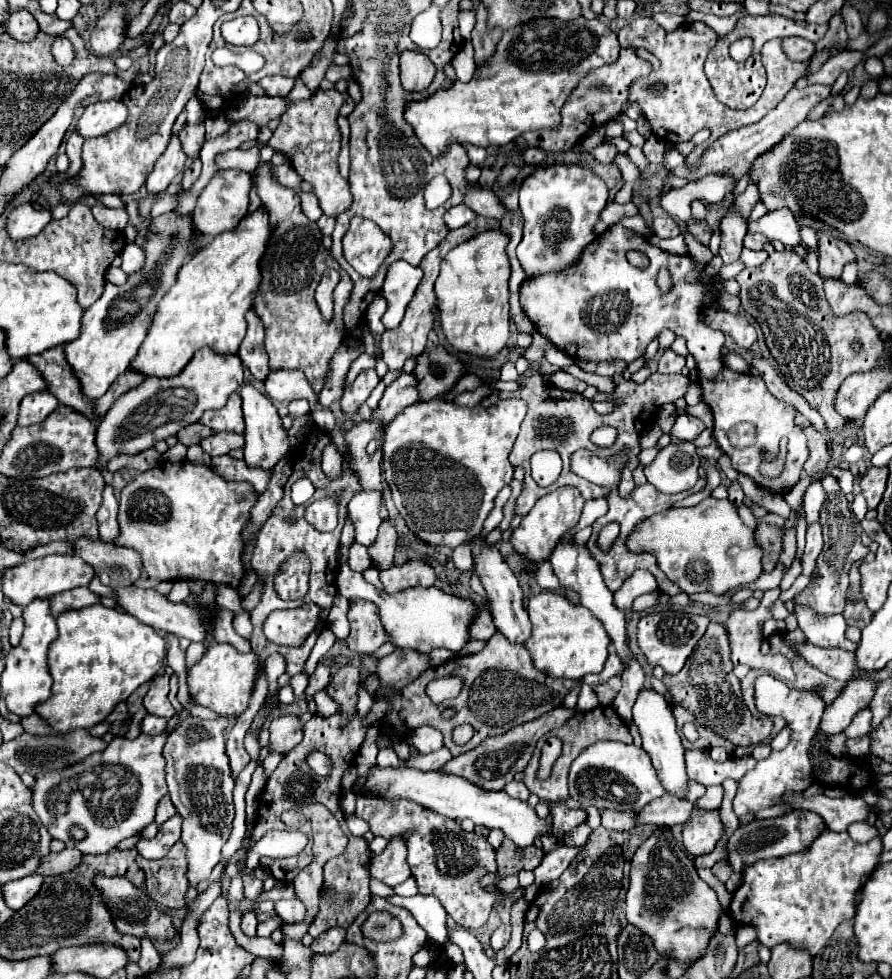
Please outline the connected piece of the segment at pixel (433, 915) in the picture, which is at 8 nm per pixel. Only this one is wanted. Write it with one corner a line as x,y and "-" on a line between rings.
421,894
411,897
393,895
388,902
409,910
415,916
415,920
421,924
421,928
427,932
427,936
433,944
443,946
447,942
447,934
449,934
447,932
447,914
437,898
421,896

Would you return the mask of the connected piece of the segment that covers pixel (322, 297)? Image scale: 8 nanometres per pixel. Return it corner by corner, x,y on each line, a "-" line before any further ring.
327,270
315,291
315,299
325,320
329,321
329,312
333,312
333,291
339,282
335,270

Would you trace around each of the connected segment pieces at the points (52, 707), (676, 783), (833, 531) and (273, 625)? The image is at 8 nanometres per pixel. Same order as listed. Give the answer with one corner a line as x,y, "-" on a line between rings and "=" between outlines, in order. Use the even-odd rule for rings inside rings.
103,604
59,614
57,628
59,638
49,646
53,694
49,702
37,706
37,714
43,716
55,732
69,732
75,728
89,730
103,722
119,702
125,702
129,694
137,690
137,686
151,680
167,658
167,642
159,632
=
641,690
635,700
635,706
633,706
633,722
637,724
637,728
641,732
643,748
649,752
649,756
653,760
653,768
657,770
657,776
659,776
665,792
675,798
687,798
689,776
685,772
685,758
683,758
685,748
681,746
681,736
677,732
677,724
675,724
671,706
655,690
=
827,474
821,480
823,488
825,488
825,502
821,508
821,528
823,528
823,550
817,558
817,566
813,570
815,578
813,582
809,582
809,586
801,592
801,606
809,606
821,614
833,614
833,612
843,612
846,604
847,586
849,586
849,570
851,564
857,560
863,560
869,552
867,546
863,546
861,542
861,524
853,518
853,512
849,510
849,502
845,498
845,494
841,492
837,480
=
305,602
291,610
275,610
265,622
265,636
277,644
301,646
311,632
323,630
325,622
319,614
321,606
315,602

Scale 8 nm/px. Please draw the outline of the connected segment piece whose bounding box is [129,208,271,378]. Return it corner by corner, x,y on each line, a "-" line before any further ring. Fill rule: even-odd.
259,208
247,214
231,232
215,236
211,244
185,262
175,284
157,304
145,342
129,370
143,376
171,378
189,364
201,346
211,346
219,354
237,354
245,336
245,312
251,308
261,282
259,260
265,254
269,230
269,216
265,208

